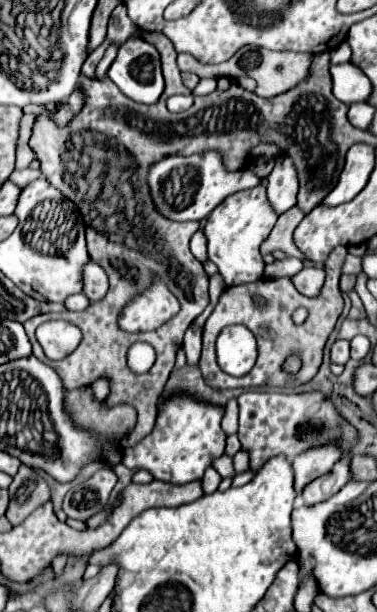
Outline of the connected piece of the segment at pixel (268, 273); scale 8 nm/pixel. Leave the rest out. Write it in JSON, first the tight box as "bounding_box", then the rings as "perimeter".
{"bounding_box":[265,257,303,277],"perimeter":[[[287,257],[283,261],[275,261],[271,265],[265,265],[265,277],[281,277],[281,275],[295,275],[297,271],[303,269],[303,261],[295,259],[295,257]]]}

